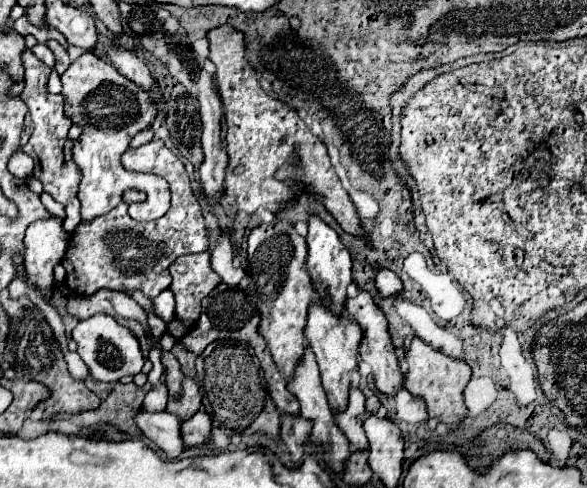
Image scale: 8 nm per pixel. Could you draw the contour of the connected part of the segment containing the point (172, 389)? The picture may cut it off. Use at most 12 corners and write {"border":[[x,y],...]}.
{"border":[[163,353],[167,411],[187,421],[201,409],[199,387]]}

